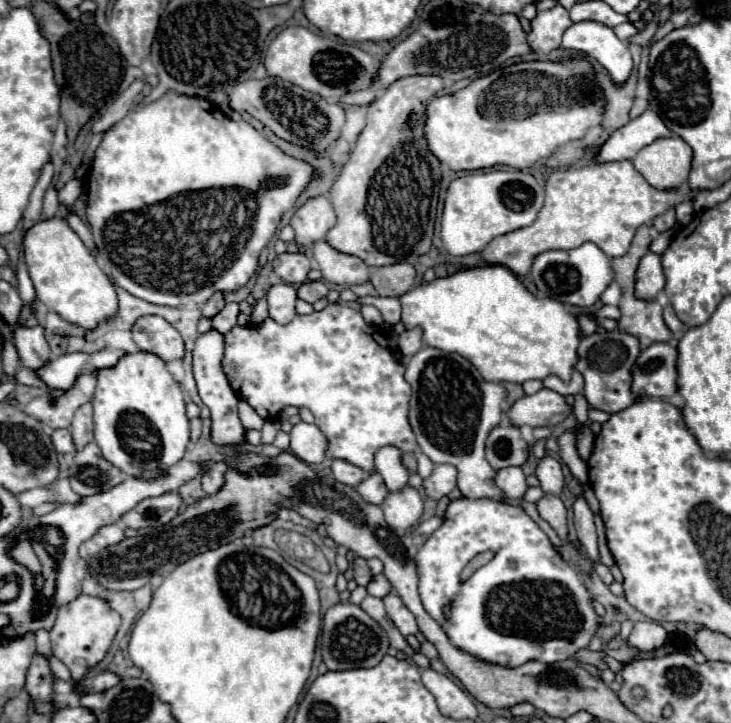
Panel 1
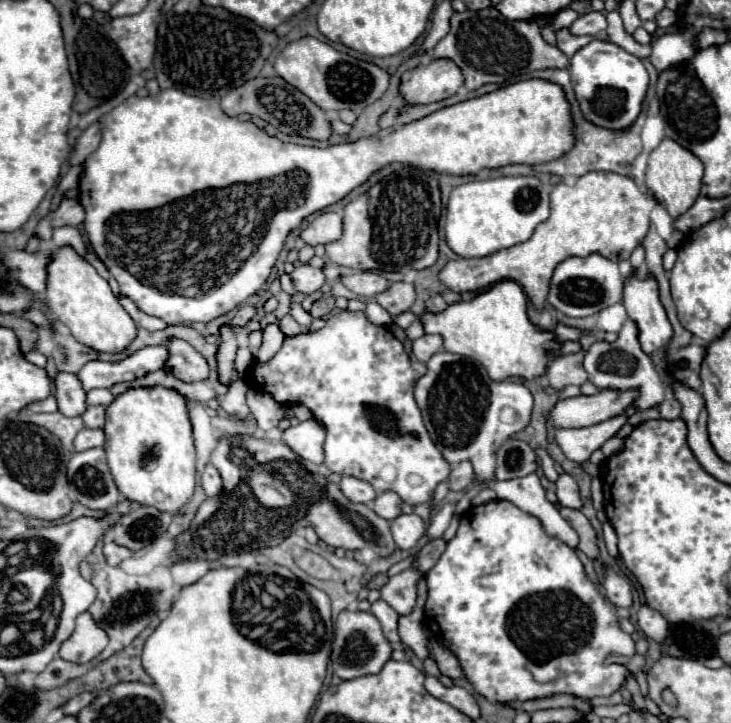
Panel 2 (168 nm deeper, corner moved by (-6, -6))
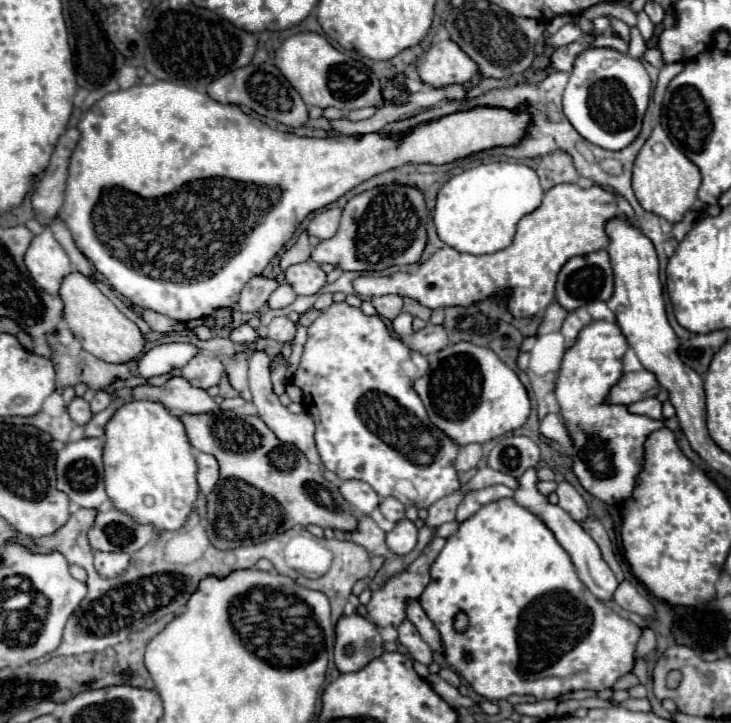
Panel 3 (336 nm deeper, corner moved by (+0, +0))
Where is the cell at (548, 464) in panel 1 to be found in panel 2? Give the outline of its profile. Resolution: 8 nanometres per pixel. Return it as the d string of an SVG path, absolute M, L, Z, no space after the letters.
M561 474L555 482L555 492L559 498L561 506L569 506L569 508L581 508L581 500L579 500L579 488L577 482L569 476L569 474Z

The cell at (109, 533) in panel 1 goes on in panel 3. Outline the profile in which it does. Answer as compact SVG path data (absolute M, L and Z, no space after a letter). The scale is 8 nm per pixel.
M97 552L95 554L95 568L99 576L113 578L127 572L131 556L125 552Z

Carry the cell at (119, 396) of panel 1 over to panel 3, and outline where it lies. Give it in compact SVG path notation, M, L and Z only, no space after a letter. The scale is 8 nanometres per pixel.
M131 400L123 404L105 426L105 486L113 506L127 516L133 516L137 524L151 524L157 534L167 530L179 530L185 526L193 504L199 494L197 486L197 462L191 444L185 434L185 426L173 414L169 414L159 402L153 400Z

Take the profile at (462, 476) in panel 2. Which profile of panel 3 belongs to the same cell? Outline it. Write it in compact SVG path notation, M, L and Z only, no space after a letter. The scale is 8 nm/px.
M481 444L461 446L459 456L457 456L457 460L455 460L455 468L457 468L459 472L467 472L467 470L471 470L471 468L477 466L477 462L481 460L481 456L483 456Z

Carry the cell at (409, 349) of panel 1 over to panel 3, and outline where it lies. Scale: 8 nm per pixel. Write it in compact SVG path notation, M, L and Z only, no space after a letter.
M427 324L423 330L415 332L409 338L409 348L415 350L415 352L421 352L423 356L435 354L441 348L445 348L447 344L449 344L449 336L447 336L445 328L443 326L433 326L433 324Z

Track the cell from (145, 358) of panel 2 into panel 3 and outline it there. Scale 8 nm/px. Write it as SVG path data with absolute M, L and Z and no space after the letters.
M161 344L139 358L137 374L145 378L169 374L175 368L183 368L199 352L193 344Z

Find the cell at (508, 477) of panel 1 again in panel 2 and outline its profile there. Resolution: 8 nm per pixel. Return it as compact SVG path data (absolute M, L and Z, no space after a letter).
M529 474L523 478L513 478L507 482L491 482L497 498L507 500L521 508L527 514L537 516L543 522L547 534L559 538L571 548L577 548L577 534L575 530L561 518L557 508L545 498L545 490L539 484L537 474Z

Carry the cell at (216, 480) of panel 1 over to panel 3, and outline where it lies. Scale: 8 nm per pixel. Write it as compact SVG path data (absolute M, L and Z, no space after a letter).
M199 454L197 456L197 464L199 464L199 488L203 494L209 494L215 488L219 480L219 465L217 460L211 454Z

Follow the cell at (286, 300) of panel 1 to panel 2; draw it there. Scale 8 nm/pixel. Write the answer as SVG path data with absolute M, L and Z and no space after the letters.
M285 314L285 316L279 320L279 328L283 330L283 334L285 334L285 336L295 336L295 334L299 334L299 332L301 332L299 324L293 320L293 316L291 316L291 314Z

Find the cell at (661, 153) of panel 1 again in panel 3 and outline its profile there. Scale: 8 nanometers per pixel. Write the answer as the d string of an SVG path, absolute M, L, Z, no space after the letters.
M657 126L653 130L651 138L641 148L641 152L635 160L635 168L633 168L633 190L635 190L639 204L647 212L651 212L659 218L665 218L671 224L677 224L693 208L699 186L701 186L699 168L683 152L679 152L671 144L665 130L661 126Z

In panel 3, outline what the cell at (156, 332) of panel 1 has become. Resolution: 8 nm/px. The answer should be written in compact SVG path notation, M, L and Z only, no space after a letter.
M197 354L183 370L181 376L185 380L189 380L193 386L197 388L211 388L217 386L221 382L221 378L225 376L225 366L219 358L209 356L209 354Z

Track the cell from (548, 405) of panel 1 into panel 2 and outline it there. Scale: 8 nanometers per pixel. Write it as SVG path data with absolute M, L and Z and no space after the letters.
M603 390L595 396L577 396L577 398L565 398L559 400L549 414L549 422L555 428L581 428L591 426L603 420L609 420L613 416L623 414L625 408L631 406L637 392L611 392Z

